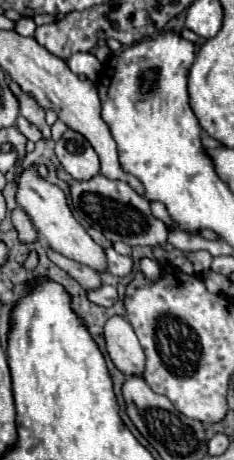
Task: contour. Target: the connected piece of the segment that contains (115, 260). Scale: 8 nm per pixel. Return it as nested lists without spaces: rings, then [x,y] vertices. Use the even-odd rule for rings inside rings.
[[[106,248],[106,262],[108,262],[108,272],[112,276],[128,276],[132,272],[132,258],[118,254],[114,248]]]

